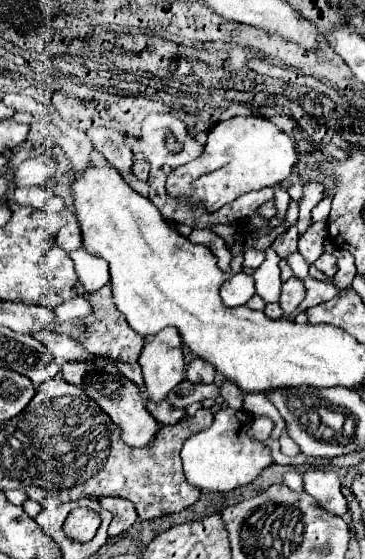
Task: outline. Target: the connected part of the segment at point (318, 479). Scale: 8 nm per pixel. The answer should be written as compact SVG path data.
M310 470L304 476L304 490L316 498L320 508L328 514L342 516L346 508L346 498L340 492L340 480L332 470Z

